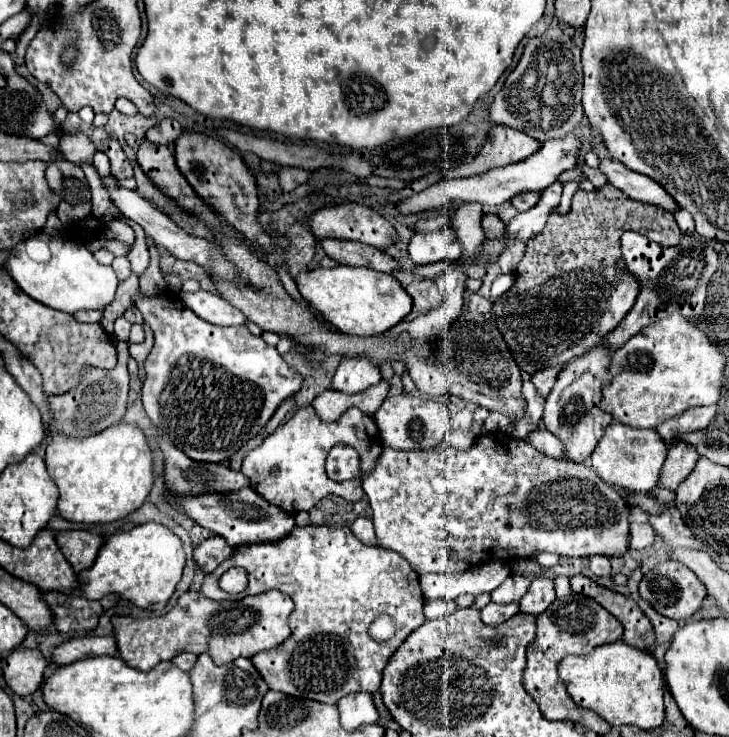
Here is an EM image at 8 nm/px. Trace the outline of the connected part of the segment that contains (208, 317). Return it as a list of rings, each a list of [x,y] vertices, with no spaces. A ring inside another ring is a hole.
[[[197,291],[197,293],[179,293],[179,299],[191,307],[191,311],[197,313],[207,323],[229,327],[229,325],[243,325],[247,317],[235,309],[231,303],[227,303],[223,297],[213,295],[209,291]]]

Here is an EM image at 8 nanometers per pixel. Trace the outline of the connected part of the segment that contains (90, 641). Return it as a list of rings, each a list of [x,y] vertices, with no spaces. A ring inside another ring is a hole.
[[[87,635],[87,637],[77,637],[71,641],[65,641],[63,645],[59,645],[53,651],[53,661],[57,665],[71,665],[75,661],[93,657],[93,655],[117,655],[117,647],[115,647],[115,639],[113,637],[95,637],[95,635]]]

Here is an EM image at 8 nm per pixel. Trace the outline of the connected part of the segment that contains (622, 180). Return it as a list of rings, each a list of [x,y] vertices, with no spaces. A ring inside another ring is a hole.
[[[605,157],[605,159],[601,159],[599,169],[601,169],[601,173],[605,173],[605,177],[611,185],[621,189],[631,199],[643,201],[647,205],[659,205],[667,213],[679,211],[679,205],[675,203],[675,199],[671,199],[671,195],[667,195],[659,183],[655,183],[651,177],[645,177],[645,175],[639,175],[639,173],[627,169],[621,161]]]

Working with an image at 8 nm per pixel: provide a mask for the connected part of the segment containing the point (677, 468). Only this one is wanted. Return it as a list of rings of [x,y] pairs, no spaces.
[[[683,441],[673,443],[669,447],[669,453],[667,453],[659,483],[663,487],[675,491],[683,483],[683,479],[687,479],[687,475],[693,471],[697,459],[699,459],[699,453],[693,445],[683,443]]]

